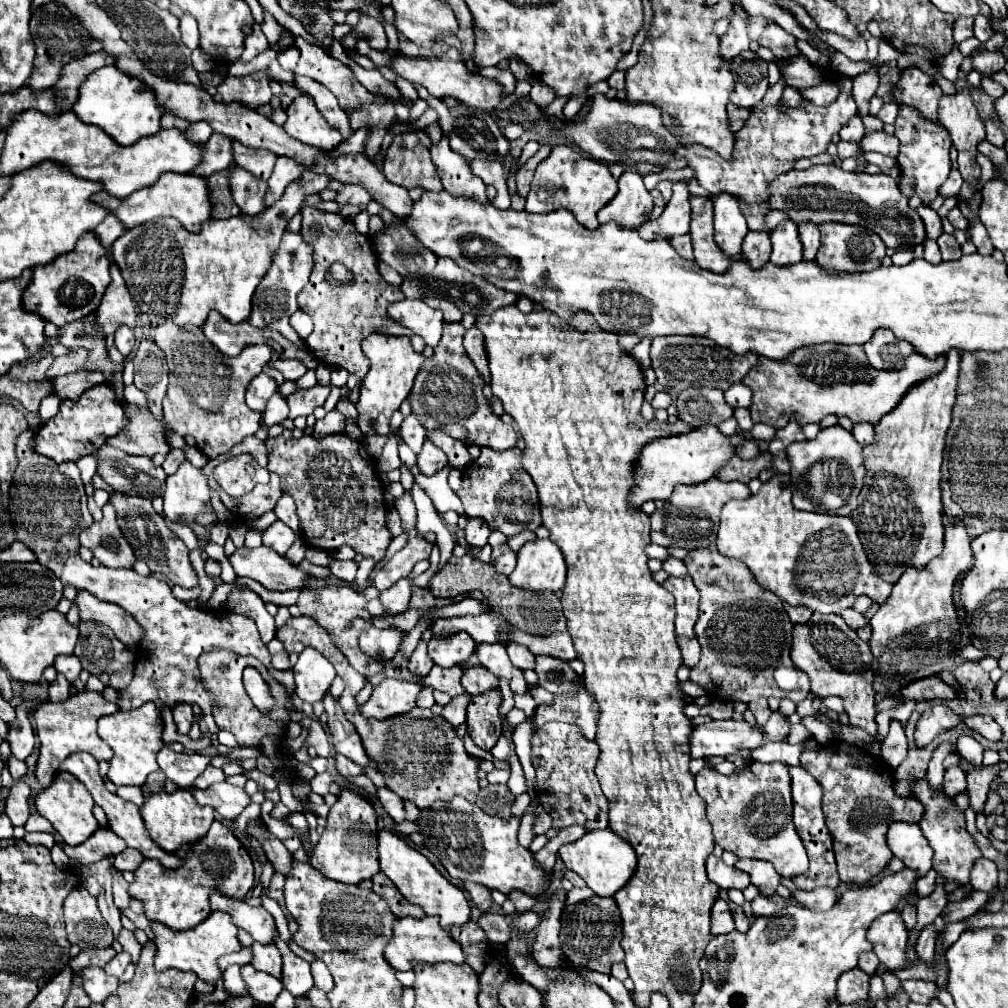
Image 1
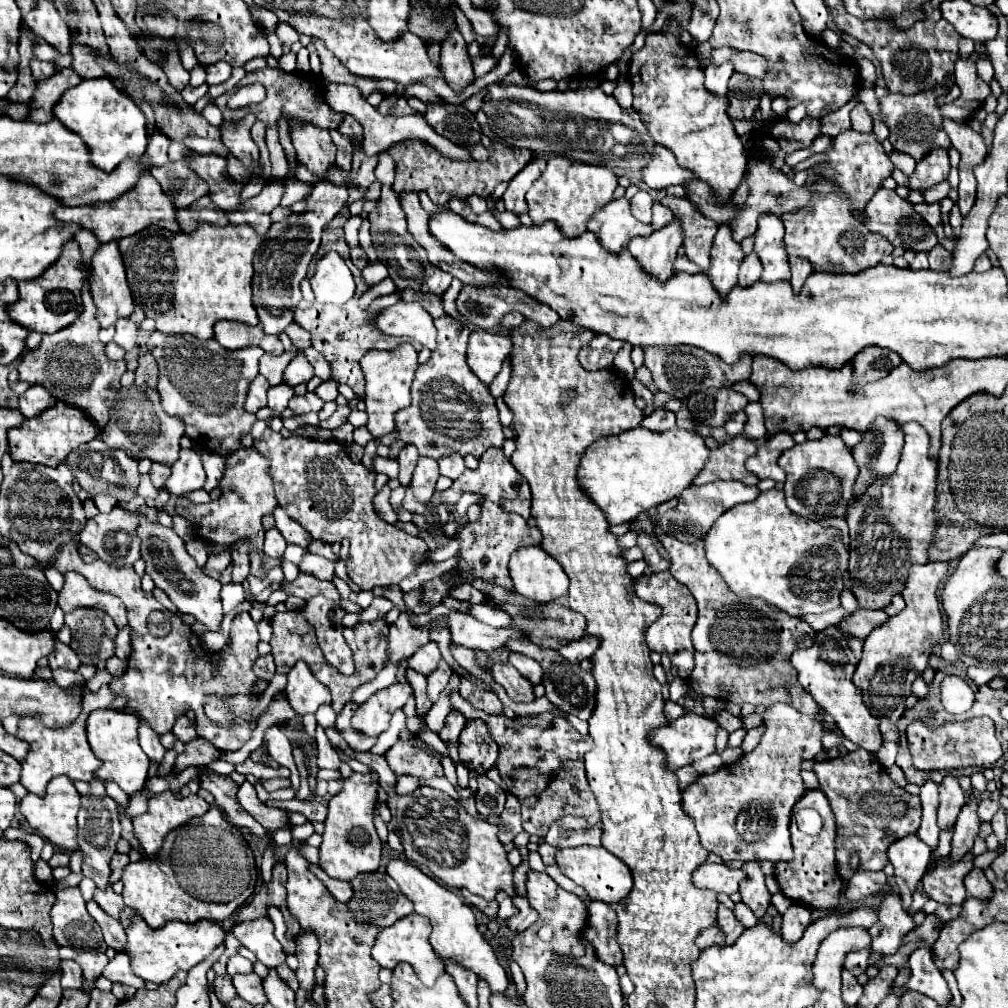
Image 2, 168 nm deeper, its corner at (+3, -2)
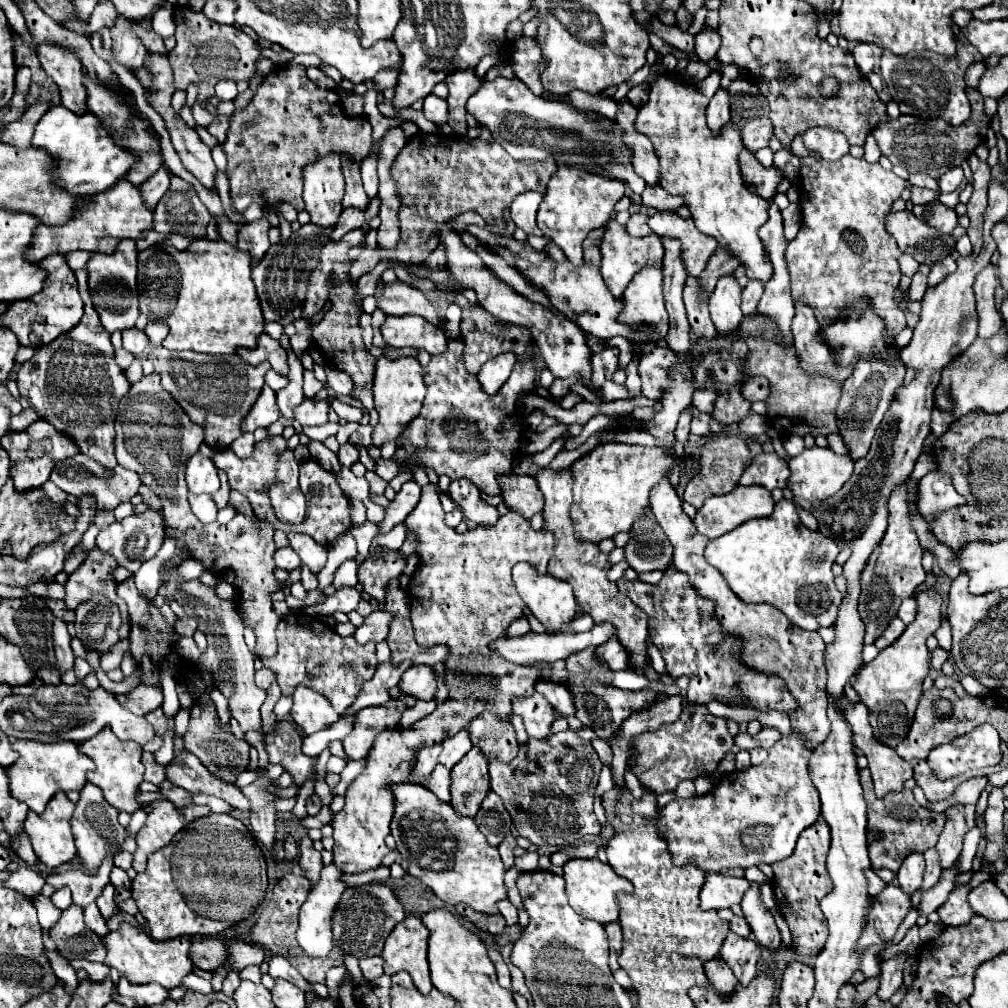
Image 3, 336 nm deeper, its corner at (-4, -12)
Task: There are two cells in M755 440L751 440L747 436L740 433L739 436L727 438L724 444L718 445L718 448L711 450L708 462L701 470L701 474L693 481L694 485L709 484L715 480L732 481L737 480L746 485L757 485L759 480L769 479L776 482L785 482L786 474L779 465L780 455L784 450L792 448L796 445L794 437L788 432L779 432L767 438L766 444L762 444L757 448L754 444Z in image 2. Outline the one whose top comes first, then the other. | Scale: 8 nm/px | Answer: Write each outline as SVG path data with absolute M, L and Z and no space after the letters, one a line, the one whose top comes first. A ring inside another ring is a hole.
M779 432L767 438L766 444L757 448L757 454L746 460L745 466L749 473L756 474L759 480L769 479L785 482L786 474L779 465L780 455L784 450L796 445L794 437L788 432Z
M743 433L727 438L724 444L711 450L707 464L701 470L701 474L695 478L693 484L709 484L715 480L737 480L749 486L757 485L759 478L756 477L756 474L749 473L745 466L746 460L757 454L757 446L754 441Z

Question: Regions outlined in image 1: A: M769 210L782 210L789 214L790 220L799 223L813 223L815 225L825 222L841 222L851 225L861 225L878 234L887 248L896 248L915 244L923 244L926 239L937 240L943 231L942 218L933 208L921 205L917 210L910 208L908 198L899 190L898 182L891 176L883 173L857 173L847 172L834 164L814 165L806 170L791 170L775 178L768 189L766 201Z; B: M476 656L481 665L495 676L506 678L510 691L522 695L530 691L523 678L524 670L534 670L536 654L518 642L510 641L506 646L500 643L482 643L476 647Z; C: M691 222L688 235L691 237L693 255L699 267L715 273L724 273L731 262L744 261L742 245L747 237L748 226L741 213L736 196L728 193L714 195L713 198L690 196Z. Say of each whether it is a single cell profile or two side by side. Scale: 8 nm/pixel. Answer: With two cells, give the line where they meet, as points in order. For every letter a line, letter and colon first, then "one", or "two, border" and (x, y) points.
A: two, border (916, 210), (924, 225), (926, 238)
B: two, border (506, 646), (508, 658), (521, 671)
C: two, border (712, 198), (714, 242), (725, 255), (741, 255)

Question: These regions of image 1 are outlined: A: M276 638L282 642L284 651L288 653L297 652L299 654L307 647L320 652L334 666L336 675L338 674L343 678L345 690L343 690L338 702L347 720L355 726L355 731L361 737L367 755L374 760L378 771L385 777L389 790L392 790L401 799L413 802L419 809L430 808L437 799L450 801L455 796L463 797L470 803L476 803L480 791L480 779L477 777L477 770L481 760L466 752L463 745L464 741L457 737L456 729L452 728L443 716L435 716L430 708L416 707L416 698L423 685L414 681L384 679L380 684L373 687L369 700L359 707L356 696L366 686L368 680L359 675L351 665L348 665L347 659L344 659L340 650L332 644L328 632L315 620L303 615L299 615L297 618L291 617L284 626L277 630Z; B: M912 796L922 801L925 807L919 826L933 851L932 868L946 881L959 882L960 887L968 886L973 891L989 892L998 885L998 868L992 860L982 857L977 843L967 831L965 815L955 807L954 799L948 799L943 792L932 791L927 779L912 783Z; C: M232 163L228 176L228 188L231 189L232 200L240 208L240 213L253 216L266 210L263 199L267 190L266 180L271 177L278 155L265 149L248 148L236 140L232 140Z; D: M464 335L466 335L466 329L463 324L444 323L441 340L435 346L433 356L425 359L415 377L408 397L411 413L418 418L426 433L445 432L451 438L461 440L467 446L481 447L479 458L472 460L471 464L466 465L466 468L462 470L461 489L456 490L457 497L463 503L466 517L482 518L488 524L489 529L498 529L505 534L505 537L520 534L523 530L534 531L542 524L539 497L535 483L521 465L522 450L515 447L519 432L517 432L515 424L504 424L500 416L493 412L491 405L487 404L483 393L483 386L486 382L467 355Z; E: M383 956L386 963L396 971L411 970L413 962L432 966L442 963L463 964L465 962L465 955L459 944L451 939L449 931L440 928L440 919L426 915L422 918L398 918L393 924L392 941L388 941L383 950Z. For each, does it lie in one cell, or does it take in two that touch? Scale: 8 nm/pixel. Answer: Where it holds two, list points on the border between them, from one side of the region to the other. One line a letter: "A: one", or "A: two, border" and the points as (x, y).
A: two, border (359, 707), (358, 710), (365, 717), (374, 719), (390, 718), (415, 707)
B: two, border (981, 857), (973, 864), (969, 871), (969, 886)
C: two, border (233, 164), (247, 169), (253, 175), (265, 181)
D: two, border (514, 447), (507, 447), (502, 450), (485, 446), (481, 448)
E: one

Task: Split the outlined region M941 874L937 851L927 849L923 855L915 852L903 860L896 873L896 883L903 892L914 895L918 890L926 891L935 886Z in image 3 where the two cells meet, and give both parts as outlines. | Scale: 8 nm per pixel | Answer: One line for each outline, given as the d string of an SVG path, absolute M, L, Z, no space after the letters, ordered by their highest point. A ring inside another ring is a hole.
M927 849L922 855L926 862L925 873L923 882L920 885L920 891L929 890L935 886L936 882L940 880L942 874L942 868L939 865L939 857L937 851L934 849Z
M912 853L900 864L896 873L896 883L903 892L914 895L920 889L925 873L926 862L921 853Z

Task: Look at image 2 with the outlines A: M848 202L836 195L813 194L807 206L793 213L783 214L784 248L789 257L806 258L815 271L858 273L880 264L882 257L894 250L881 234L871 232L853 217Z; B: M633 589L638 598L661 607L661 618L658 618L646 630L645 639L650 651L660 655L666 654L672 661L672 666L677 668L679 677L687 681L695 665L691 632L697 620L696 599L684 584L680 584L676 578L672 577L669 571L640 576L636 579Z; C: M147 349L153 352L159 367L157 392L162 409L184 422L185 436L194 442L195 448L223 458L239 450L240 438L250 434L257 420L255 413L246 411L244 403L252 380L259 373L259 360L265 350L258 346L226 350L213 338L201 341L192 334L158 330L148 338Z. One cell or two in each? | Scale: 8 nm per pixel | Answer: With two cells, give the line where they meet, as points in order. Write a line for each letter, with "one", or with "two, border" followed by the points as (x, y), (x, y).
A: one
B: one
C: one

